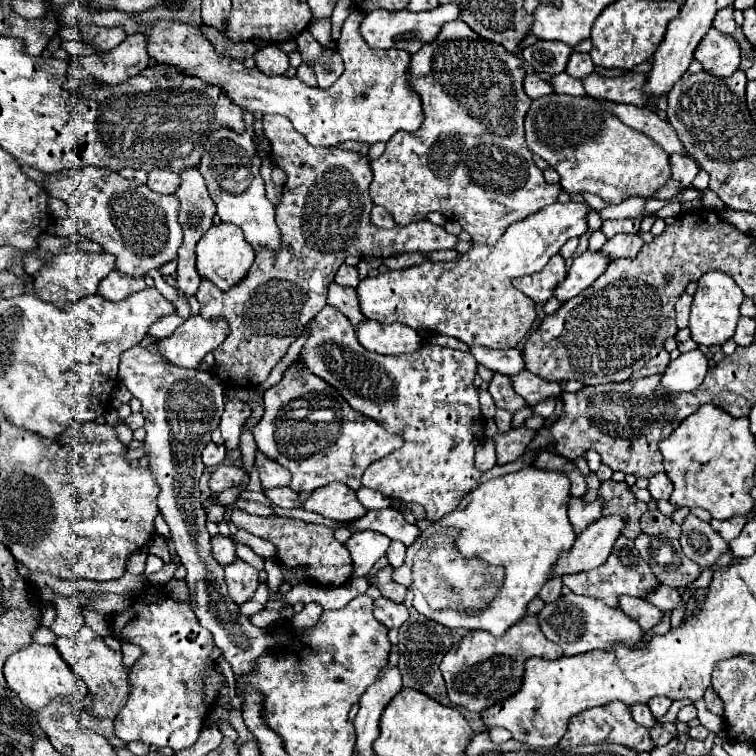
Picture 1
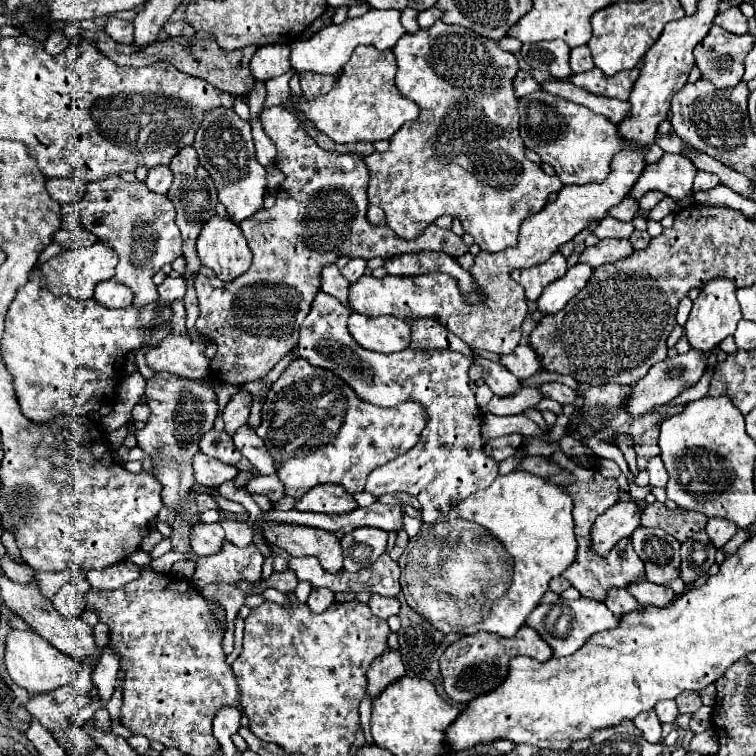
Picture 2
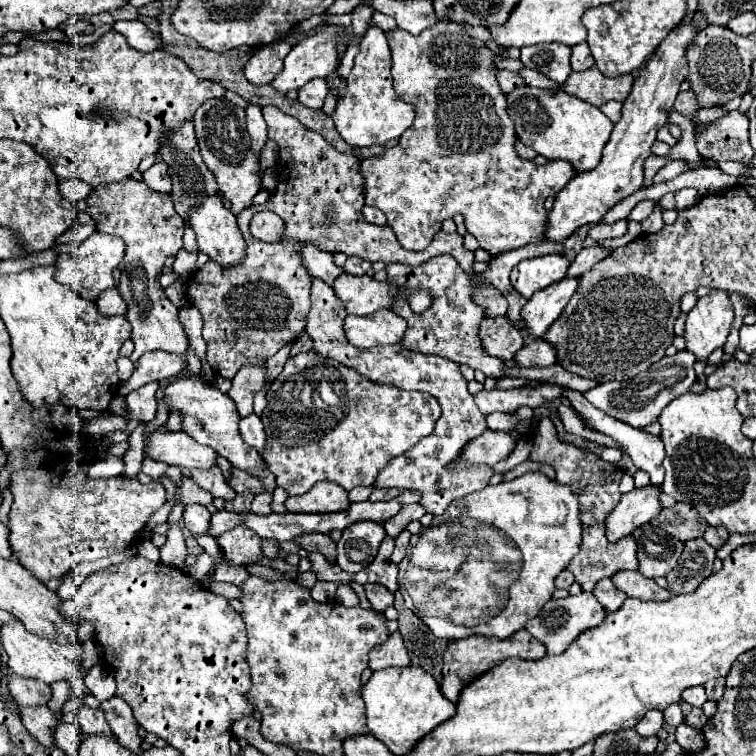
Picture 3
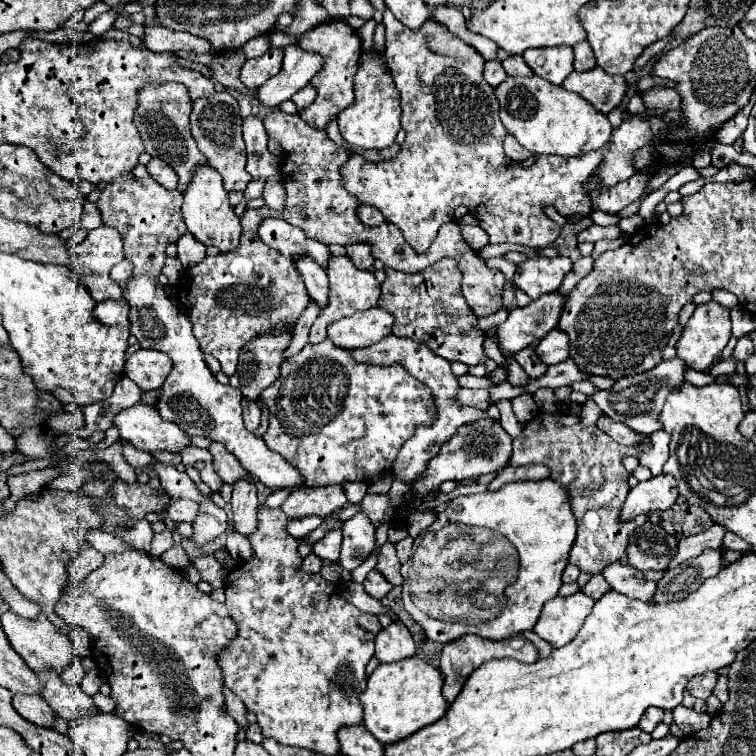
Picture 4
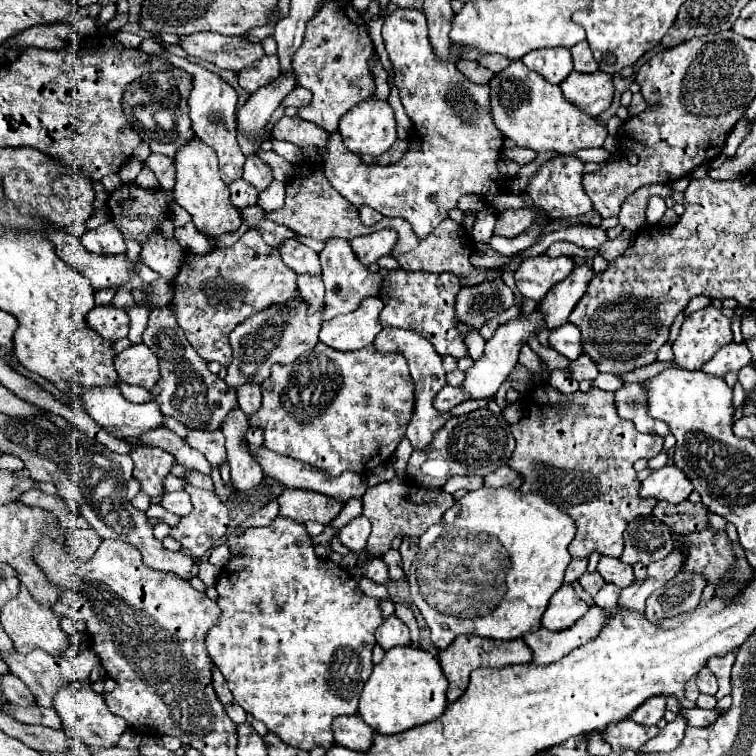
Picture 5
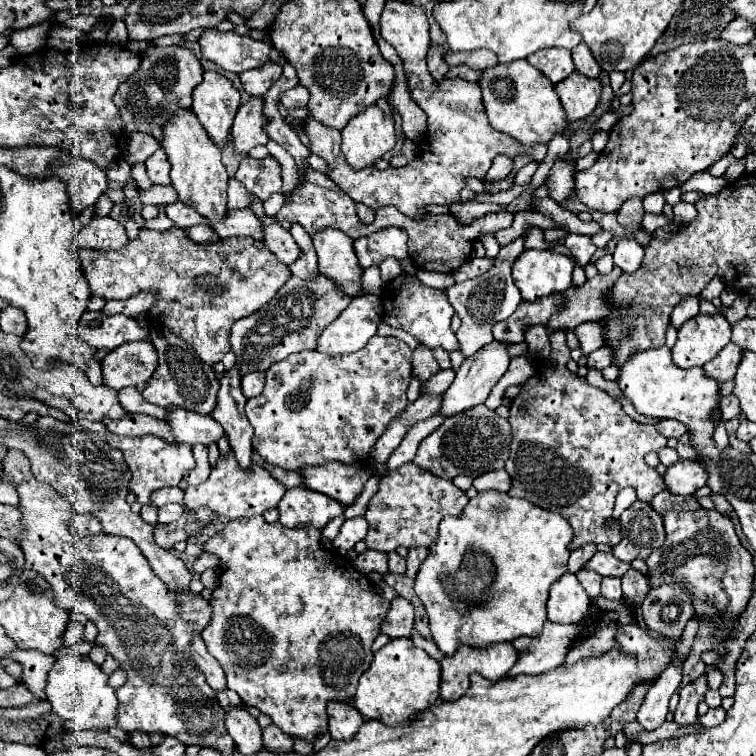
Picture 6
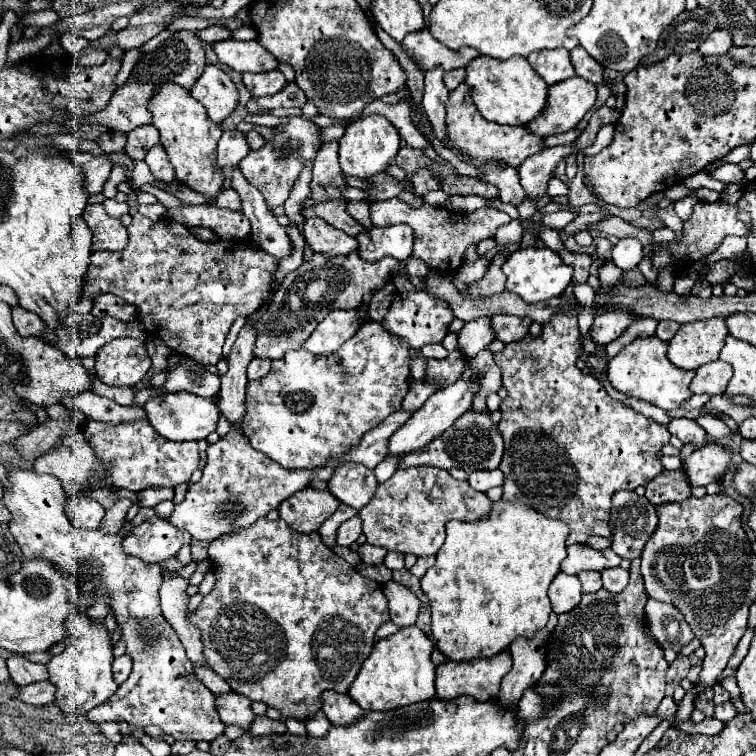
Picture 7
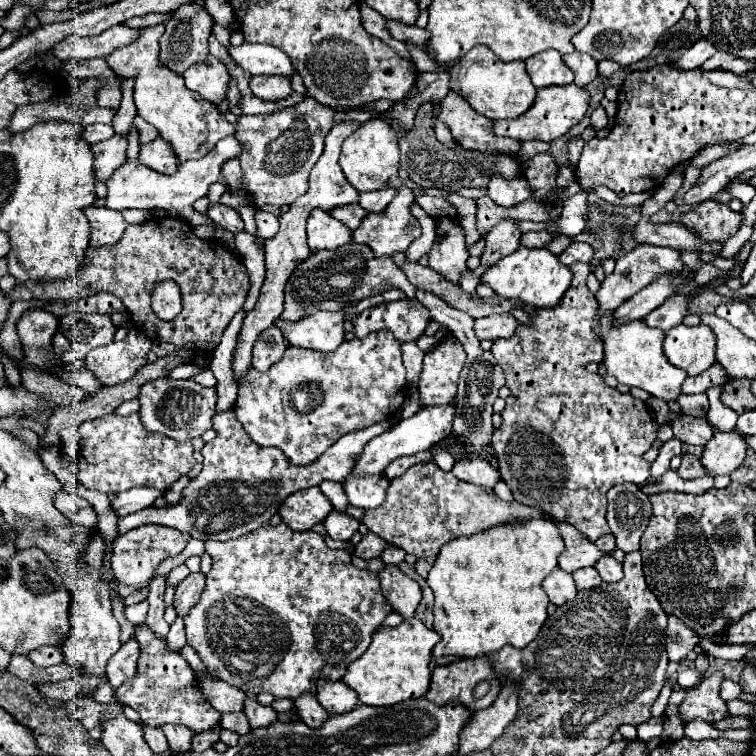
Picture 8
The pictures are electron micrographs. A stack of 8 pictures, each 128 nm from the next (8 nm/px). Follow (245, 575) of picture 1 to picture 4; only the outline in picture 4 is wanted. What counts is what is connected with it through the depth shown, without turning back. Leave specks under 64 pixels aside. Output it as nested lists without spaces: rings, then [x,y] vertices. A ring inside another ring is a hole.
[[[250,478],[234,484],[230,504],[232,504],[232,514],[234,514],[232,528],[242,536],[250,536],[256,530],[256,510],[258,510],[256,486]]]

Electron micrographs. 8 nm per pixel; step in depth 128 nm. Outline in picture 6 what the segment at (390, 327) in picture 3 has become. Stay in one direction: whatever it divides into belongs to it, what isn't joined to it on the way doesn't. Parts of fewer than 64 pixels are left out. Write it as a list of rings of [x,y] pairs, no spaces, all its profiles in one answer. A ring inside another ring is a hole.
[[[364,294],[354,298],[348,308],[324,328],[318,338],[318,352],[350,354],[358,352],[376,334],[382,322],[382,304],[376,294]]]

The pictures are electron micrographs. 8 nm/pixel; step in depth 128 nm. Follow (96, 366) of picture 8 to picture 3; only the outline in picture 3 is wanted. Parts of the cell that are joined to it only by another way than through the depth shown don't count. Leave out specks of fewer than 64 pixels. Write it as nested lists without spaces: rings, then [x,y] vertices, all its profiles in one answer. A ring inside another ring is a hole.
[[[154,350],[154,352],[146,352],[144,356],[140,356],[138,360],[138,368],[134,370],[134,374],[130,376],[130,380],[122,382],[118,388],[120,396],[130,394],[132,390],[154,382],[154,380],[164,380],[170,376],[176,376],[184,370],[184,360],[176,354],[170,352],[162,352],[162,350]]]

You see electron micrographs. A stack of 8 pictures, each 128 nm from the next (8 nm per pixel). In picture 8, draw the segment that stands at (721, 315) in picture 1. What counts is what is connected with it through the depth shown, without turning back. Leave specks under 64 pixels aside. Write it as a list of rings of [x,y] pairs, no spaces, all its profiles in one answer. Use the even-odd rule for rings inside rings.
[[[678,324],[666,332],[664,354],[670,364],[686,370],[688,376],[696,376],[716,362],[716,336],[706,324]]]

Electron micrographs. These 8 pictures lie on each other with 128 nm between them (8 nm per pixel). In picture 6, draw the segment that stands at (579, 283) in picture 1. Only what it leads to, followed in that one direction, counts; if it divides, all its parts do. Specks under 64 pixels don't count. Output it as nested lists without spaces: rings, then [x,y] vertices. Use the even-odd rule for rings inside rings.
[[[494,340],[488,346],[480,348],[474,356],[466,358],[466,362],[458,368],[452,386],[444,392],[440,414],[442,416],[454,416],[458,412],[464,412],[464,410],[476,406],[476,404],[482,404],[488,398],[488,394],[492,392],[492,388],[498,384],[498,380],[504,376],[504,372],[508,370],[508,364],[510,364],[508,344],[498,342],[498,340]]]

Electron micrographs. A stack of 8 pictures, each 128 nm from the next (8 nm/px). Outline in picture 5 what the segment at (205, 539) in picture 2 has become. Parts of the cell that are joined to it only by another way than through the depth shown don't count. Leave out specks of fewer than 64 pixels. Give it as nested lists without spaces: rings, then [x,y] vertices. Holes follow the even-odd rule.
[[[178,490],[178,492],[166,492],[164,494],[164,500],[162,500],[162,506],[172,512],[172,514],[178,514],[178,516],[186,516],[190,510],[192,510],[192,504],[190,504],[190,498],[184,490]]]

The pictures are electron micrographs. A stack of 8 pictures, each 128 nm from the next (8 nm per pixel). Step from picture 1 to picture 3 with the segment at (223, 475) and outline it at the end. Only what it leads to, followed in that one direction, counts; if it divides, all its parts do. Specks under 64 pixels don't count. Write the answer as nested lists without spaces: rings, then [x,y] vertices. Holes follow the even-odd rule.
[[[162,426],[152,434],[146,432],[146,438],[150,442],[148,454],[152,460],[160,460],[188,470],[208,470],[216,466],[216,452],[208,446],[198,444],[184,432],[166,432]]]

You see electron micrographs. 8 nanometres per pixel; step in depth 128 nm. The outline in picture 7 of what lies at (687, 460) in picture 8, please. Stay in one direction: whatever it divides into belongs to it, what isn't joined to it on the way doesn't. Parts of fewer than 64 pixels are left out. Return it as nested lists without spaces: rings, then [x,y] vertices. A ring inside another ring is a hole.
[[[664,470],[646,486],[644,496],[654,506],[668,504],[668,502],[684,502],[686,496],[690,496],[690,486],[688,486],[682,470],[674,470],[674,472]]]

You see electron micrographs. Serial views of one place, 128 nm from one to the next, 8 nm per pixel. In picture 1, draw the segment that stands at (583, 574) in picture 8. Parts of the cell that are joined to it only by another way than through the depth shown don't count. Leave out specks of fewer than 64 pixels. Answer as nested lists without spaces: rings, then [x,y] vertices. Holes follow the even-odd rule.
[[[622,596],[620,598],[620,608],[636,622],[640,622],[642,630],[648,632],[652,630],[656,624],[662,622],[664,612],[660,608],[656,608],[654,604],[640,600],[640,598],[630,598],[630,596]]]

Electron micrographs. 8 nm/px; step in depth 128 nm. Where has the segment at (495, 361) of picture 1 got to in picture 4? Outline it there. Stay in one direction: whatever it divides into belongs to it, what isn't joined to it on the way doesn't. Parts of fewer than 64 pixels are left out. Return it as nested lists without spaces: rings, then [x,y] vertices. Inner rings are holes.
[[[554,328],[544,340],[538,342],[534,352],[546,366],[564,362],[568,358],[568,336],[562,330]]]

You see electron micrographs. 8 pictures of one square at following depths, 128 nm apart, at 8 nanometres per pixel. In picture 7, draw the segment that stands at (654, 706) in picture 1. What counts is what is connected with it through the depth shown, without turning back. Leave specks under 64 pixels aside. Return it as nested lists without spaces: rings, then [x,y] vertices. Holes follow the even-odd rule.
[[[724,702],[724,704],[720,704],[720,706],[714,708],[714,718],[716,718],[716,720],[728,722],[728,720],[732,720],[734,716],[736,716],[736,708],[732,706],[732,702]]]

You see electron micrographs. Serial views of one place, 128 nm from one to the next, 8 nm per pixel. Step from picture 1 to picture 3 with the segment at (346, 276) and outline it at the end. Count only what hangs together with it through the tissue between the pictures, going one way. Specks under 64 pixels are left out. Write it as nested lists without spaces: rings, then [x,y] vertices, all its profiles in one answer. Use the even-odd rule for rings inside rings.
[[[350,256],[344,264],[344,272],[346,274],[354,274],[354,276],[362,276],[362,274],[368,274],[372,268],[372,264],[368,260],[362,260],[358,256]]]

